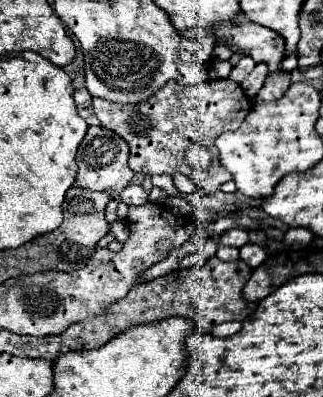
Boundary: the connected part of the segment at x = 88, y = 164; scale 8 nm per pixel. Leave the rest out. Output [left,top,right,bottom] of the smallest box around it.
[76,126,134,224]

